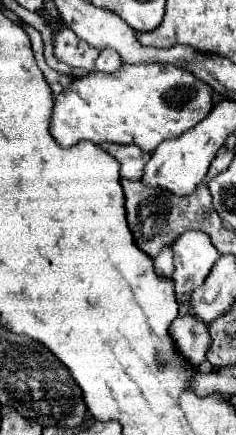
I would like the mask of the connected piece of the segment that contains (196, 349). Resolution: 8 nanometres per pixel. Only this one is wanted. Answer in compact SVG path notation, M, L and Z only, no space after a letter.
M184 315L172 321L168 333L188 365L198 367L206 359L206 351L210 345L210 333L206 329L206 323L196 321L196 317Z

